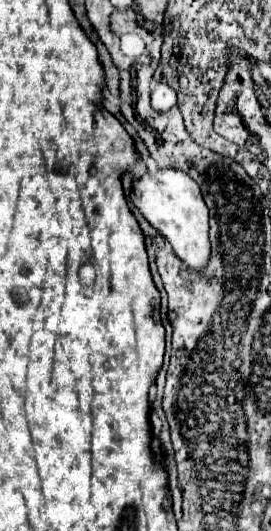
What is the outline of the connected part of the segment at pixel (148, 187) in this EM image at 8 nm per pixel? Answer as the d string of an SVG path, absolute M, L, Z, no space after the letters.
M157 170L155 174L145 172L141 178L133 180L131 184L131 202L135 204L135 208L147 218L147 222L161 234L165 236L171 246L173 252L191 268L201 270L203 266L207 266L207 258L209 258L209 210L201 198L201 190L197 186L197 182L193 182L189 176L185 176L181 170Z

